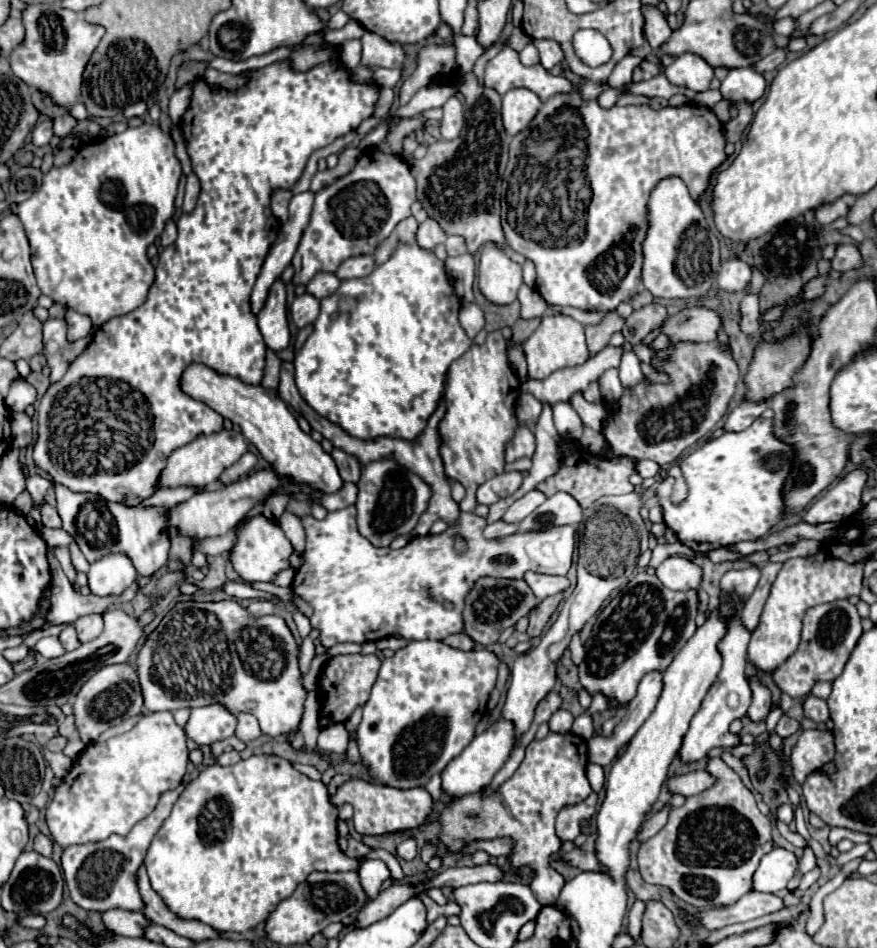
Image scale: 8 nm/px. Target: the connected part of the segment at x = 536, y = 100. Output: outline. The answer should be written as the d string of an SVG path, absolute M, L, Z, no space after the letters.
M513 88L503 96L503 126L509 136L519 134L535 118L541 98L527 88Z

